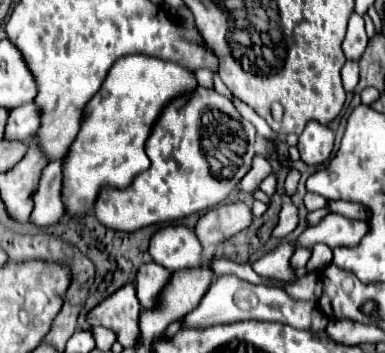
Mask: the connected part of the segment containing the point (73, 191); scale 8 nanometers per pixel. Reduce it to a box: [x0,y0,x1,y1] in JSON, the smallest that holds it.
[65,55,197,215]

